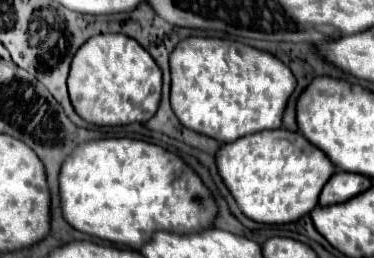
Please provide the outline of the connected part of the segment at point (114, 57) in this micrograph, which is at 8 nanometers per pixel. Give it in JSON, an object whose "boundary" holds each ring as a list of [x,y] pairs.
{"boundary":[[[124,34],[92,36],[76,52],[68,76],[68,92],[74,110],[82,120],[96,126],[122,126],[150,120],[158,110],[160,88],[162,72],[158,64],[136,40]]]}

